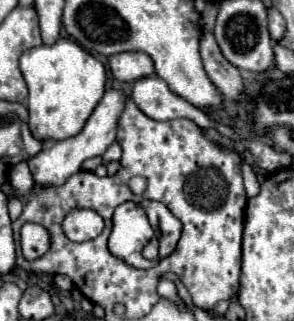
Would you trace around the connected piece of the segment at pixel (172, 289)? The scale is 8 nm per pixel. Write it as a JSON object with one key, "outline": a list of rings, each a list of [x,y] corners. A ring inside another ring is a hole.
{"outline":[[[162,280],[162,282],[158,284],[158,294],[160,294],[162,298],[172,298],[174,302],[180,302],[180,298],[178,298],[178,294],[176,294],[176,286],[174,286],[174,282],[170,282],[170,280]]]}

